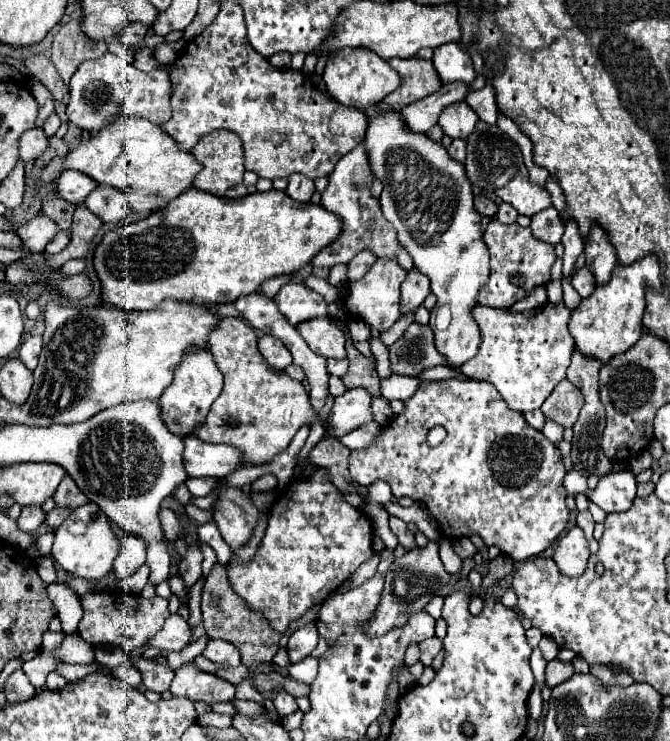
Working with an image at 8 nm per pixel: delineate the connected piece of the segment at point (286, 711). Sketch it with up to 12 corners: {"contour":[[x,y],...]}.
{"contour":[[284,689],[276,691],[274,701],[280,717],[298,709],[296,699]]}

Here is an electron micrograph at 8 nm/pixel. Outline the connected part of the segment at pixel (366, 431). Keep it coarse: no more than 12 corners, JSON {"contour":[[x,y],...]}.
{"contour":[[378,423],[342,435],[340,441],[351,451],[366,449],[382,427]]}

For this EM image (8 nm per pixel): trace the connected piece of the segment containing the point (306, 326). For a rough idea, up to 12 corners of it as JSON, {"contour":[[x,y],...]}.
{"contour":[[330,319],[296,329],[314,353],[346,357],[344,335]]}

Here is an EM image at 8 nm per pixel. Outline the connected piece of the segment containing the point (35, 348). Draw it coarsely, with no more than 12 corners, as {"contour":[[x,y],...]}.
{"contour":[[28,337],[20,347],[20,359],[30,371],[36,369],[42,337]]}

